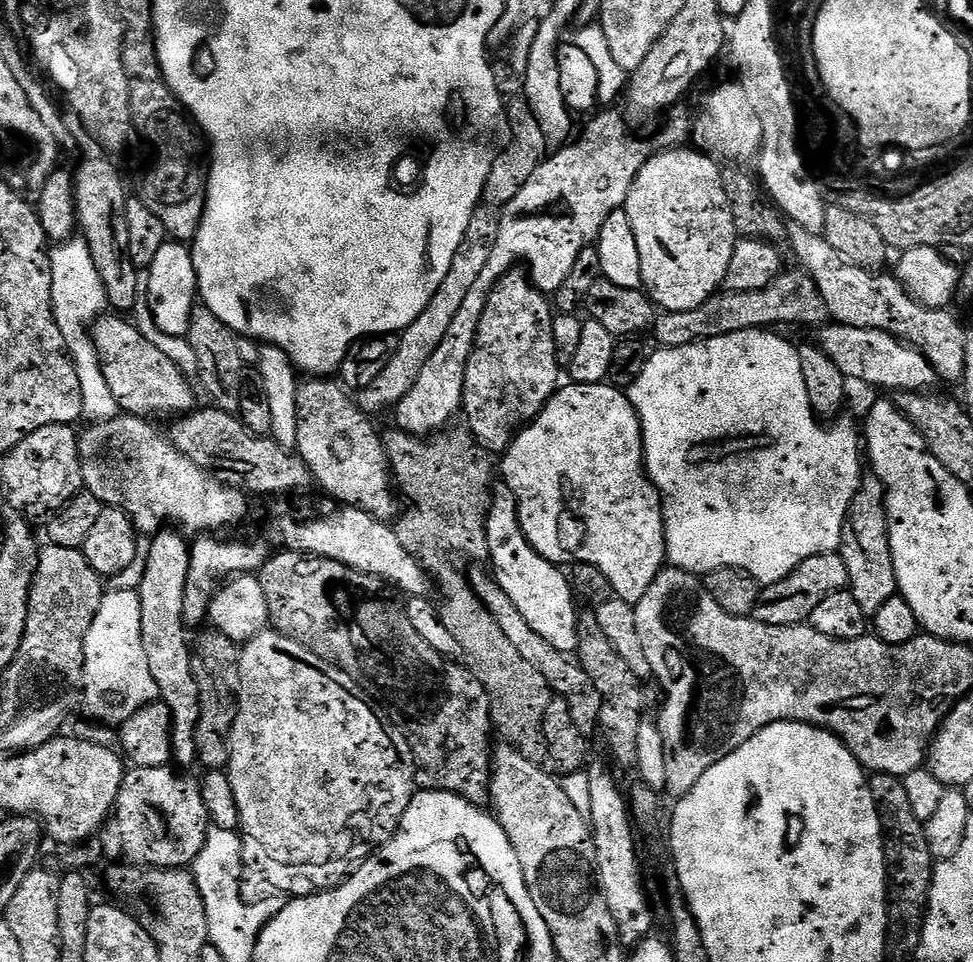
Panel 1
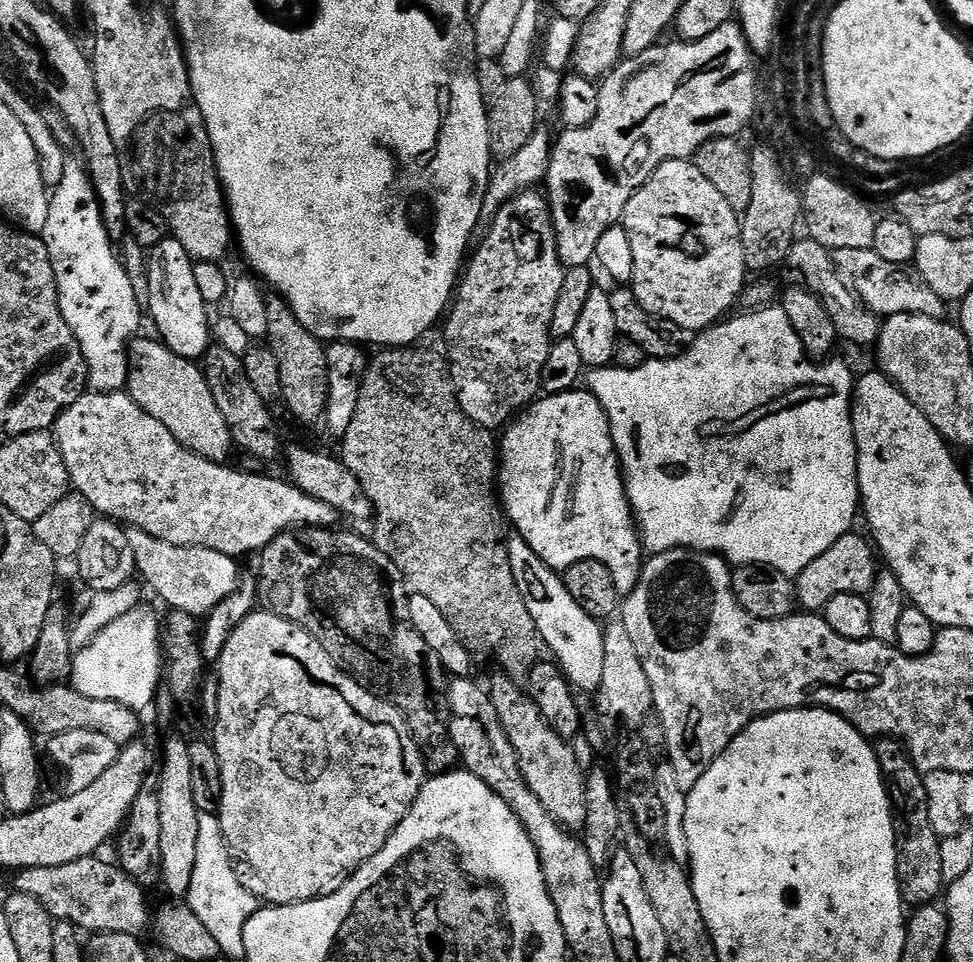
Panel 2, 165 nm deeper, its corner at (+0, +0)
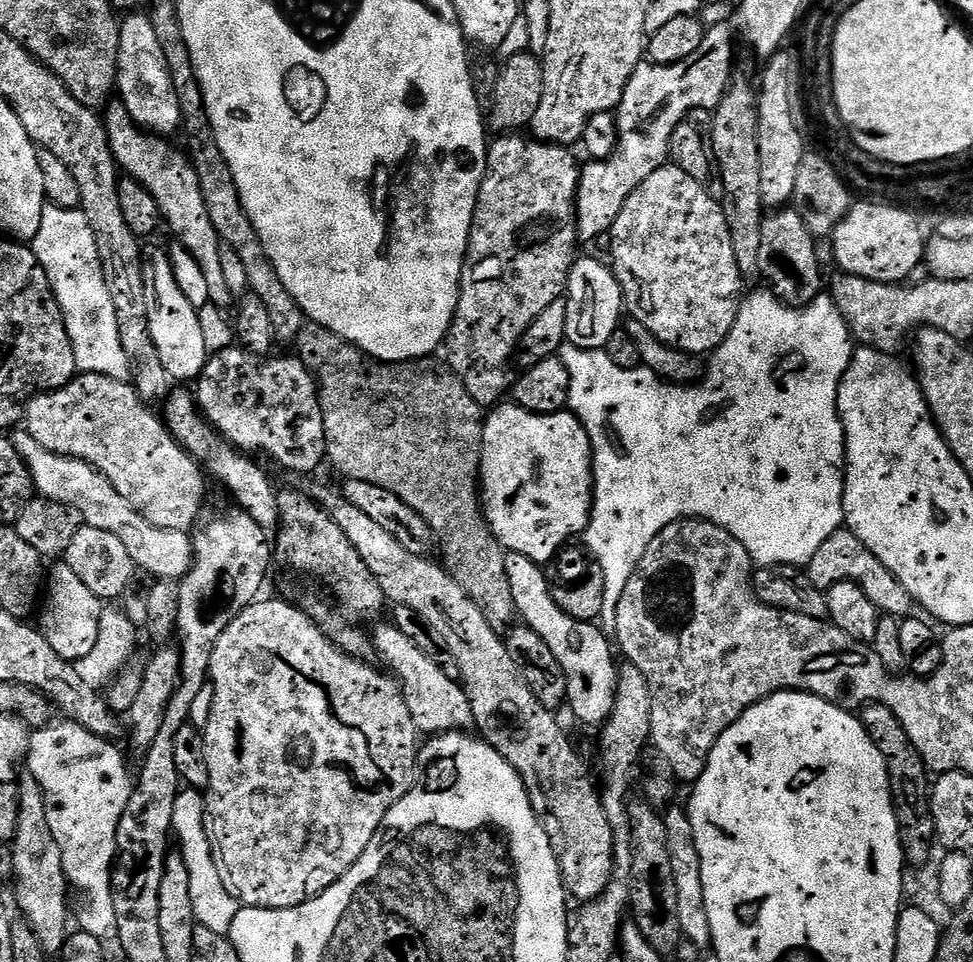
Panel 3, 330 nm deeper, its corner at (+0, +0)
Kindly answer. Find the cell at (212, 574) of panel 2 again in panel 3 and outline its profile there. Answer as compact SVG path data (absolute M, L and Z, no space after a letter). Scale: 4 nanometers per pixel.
M27 430L17 431L16 434L14 443L18 454L26 462L35 491L43 499L74 506L82 514L85 524L98 530L110 530L114 538L122 538L130 558L141 573L149 572L156 580L183 580L191 570L194 559L192 536L188 532L162 530L146 522L146 518L132 509L130 502L126 502L126 498L122 498L122 494L118 494L112 483L94 466L38 446Z

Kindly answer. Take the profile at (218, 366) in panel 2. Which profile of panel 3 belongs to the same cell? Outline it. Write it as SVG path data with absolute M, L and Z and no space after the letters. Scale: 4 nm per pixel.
M324 484L307 485L308 497L320 505L324 511L329 512L334 522L338 522L338 530L350 538L350 546L358 550L362 562L370 566L370 572L378 582L385 601L389 605L410 606L410 610L424 615L429 624L435 629L446 650L450 650L452 663L458 669L459 679L464 686L464 693L470 698L472 713L476 719L475 727L479 735L487 741L492 748L514 766L514 770L522 778L526 786L526 794L530 798L530 806L534 806L534 814L542 822L546 830L546 838L550 838L550 846L556 855L560 867L560 877L564 883L564 891L573 901L587 902L596 900L606 890L612 877L614 866L614 834L610 830L610 821L606 818L606 810L602 810L602 802L598 791L597 781L592 781L586 765L580 761L576 748L571 744L569 733L563 732L555 722L555 711L542 706L538 698L534 698L534 690L526 686L526 678L522 670L514 662L507 643L502 639L501 633L490 626L490 622L482 614L482 610L458 586L455 578L449 574L448 569L435 564L435 559L418 554L410 554L394 534L389 534L374 518L369 518L363 510L358 510L351 502L346 502L343 491L327 488Z

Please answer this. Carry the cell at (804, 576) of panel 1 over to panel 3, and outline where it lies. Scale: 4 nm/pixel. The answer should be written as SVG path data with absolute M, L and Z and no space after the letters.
M842 526L830 534L822 546L818 546L818 554L810 558L806 571L810 582L825 590L833 588L838 582L853 580L862 586L862 590L866 590L866 598L870 598L870 602L874 602L877 610L885 616L908 618L913 615L914 601L910 590L906 590L906 586L902 586L902 582L898 582L898 578L894 578L894 574L890 574L890 570L886 570L886 566L882 566L882 562L878 562L878 558L874 558L868 547L858 542L856 535L848 531L847 527Z

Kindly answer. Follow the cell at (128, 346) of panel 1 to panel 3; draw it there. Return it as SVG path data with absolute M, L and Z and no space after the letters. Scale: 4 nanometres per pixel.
M184 386L173 387L167 400L163 401L163 417L168 425L168 433L186 449L193 460L201 465L209 477L214 476L220 483L232 491L235 503L243 508L262 530L271 533L279 529L280 514L278 512L278 491L277 485L272 485L272 480L255 464L253 457L249 453L241 452L235 448L219 430L206 419L204 413L200 411L195 395L188 392Z

